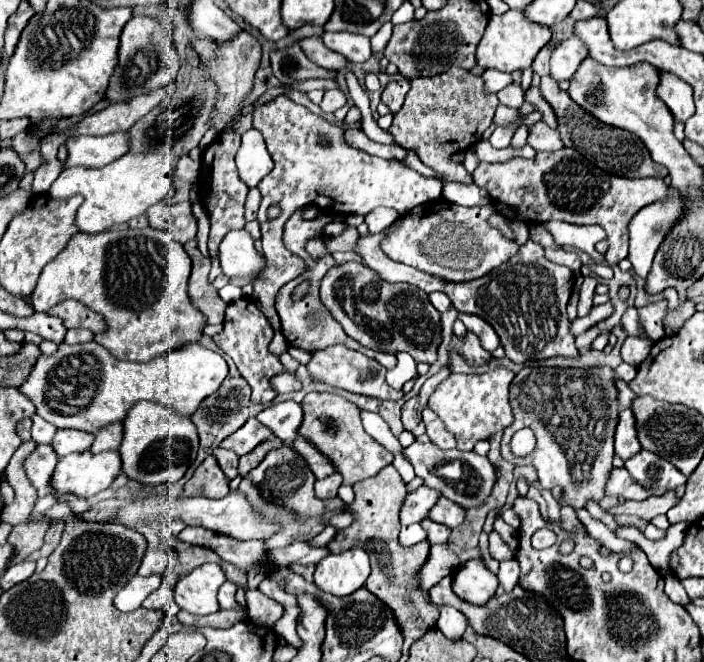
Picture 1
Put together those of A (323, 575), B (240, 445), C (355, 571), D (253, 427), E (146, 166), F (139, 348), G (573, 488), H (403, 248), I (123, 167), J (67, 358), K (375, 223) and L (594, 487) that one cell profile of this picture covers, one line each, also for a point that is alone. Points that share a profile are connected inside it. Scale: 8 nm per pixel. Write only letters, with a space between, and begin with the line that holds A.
A C
B D
E I
F
G L
H
J
K

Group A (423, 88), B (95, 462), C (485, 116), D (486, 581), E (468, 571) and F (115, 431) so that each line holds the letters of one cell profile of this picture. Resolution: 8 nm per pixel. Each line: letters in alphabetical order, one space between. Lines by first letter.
A C
B
D E
F

